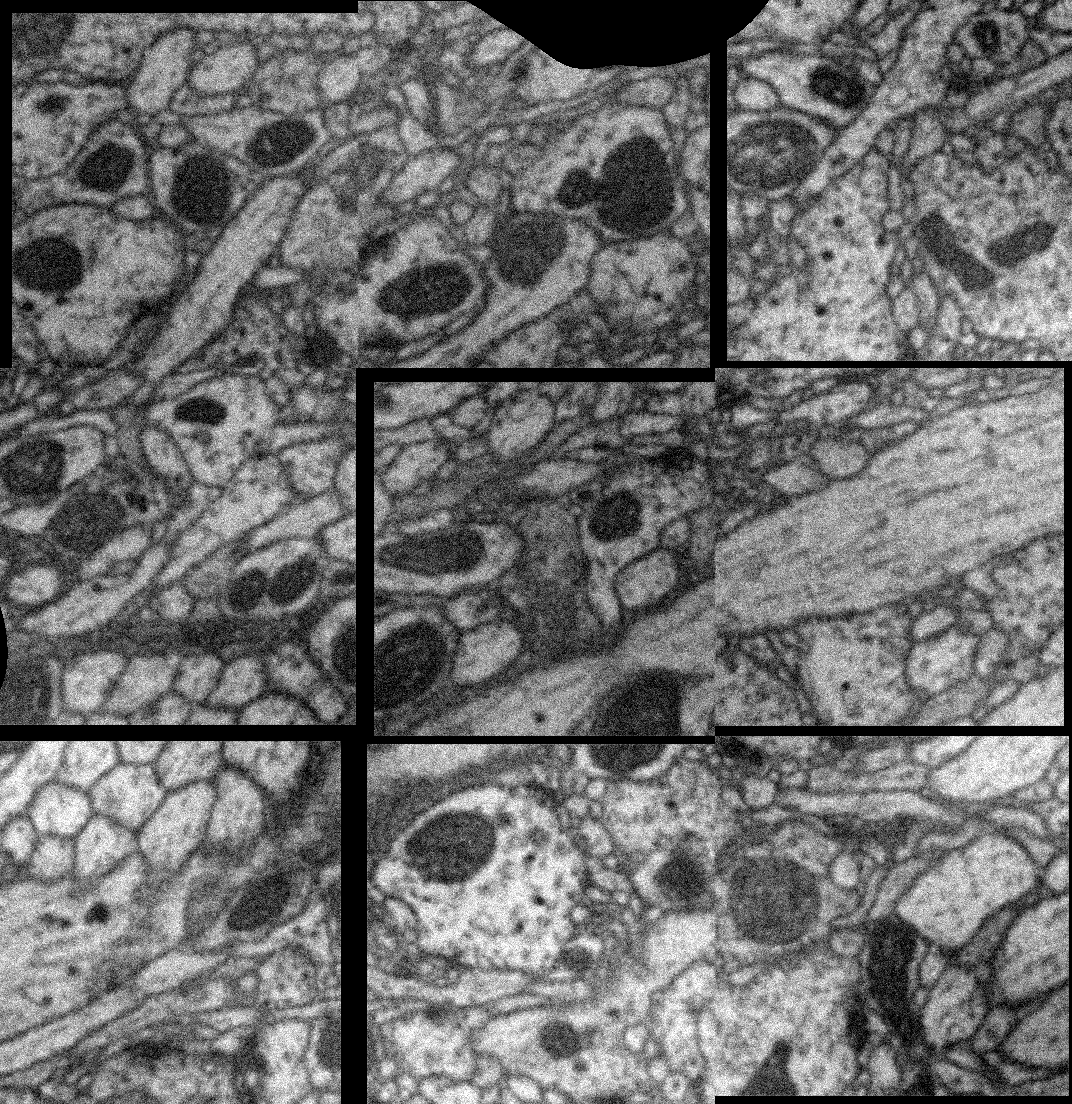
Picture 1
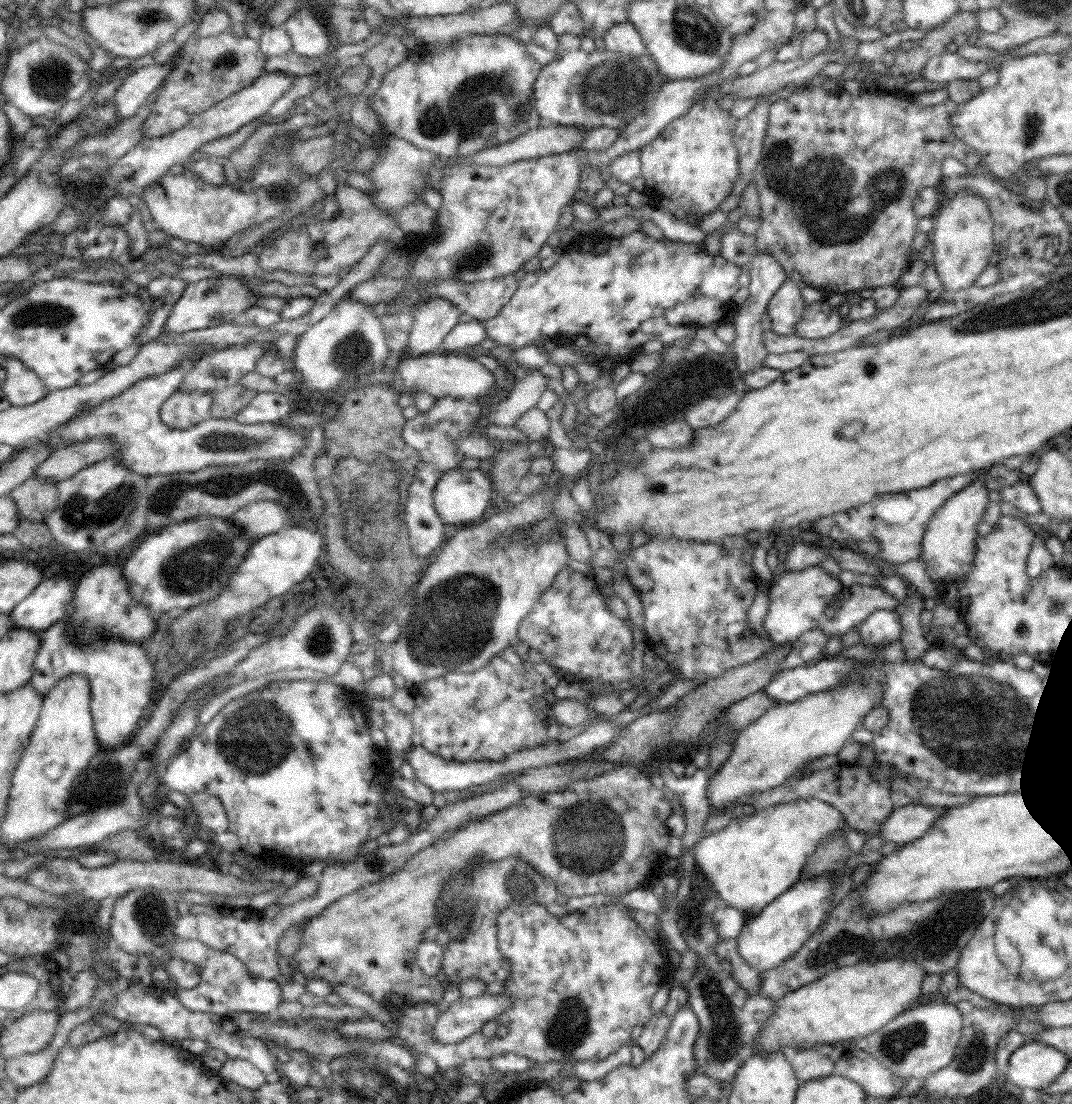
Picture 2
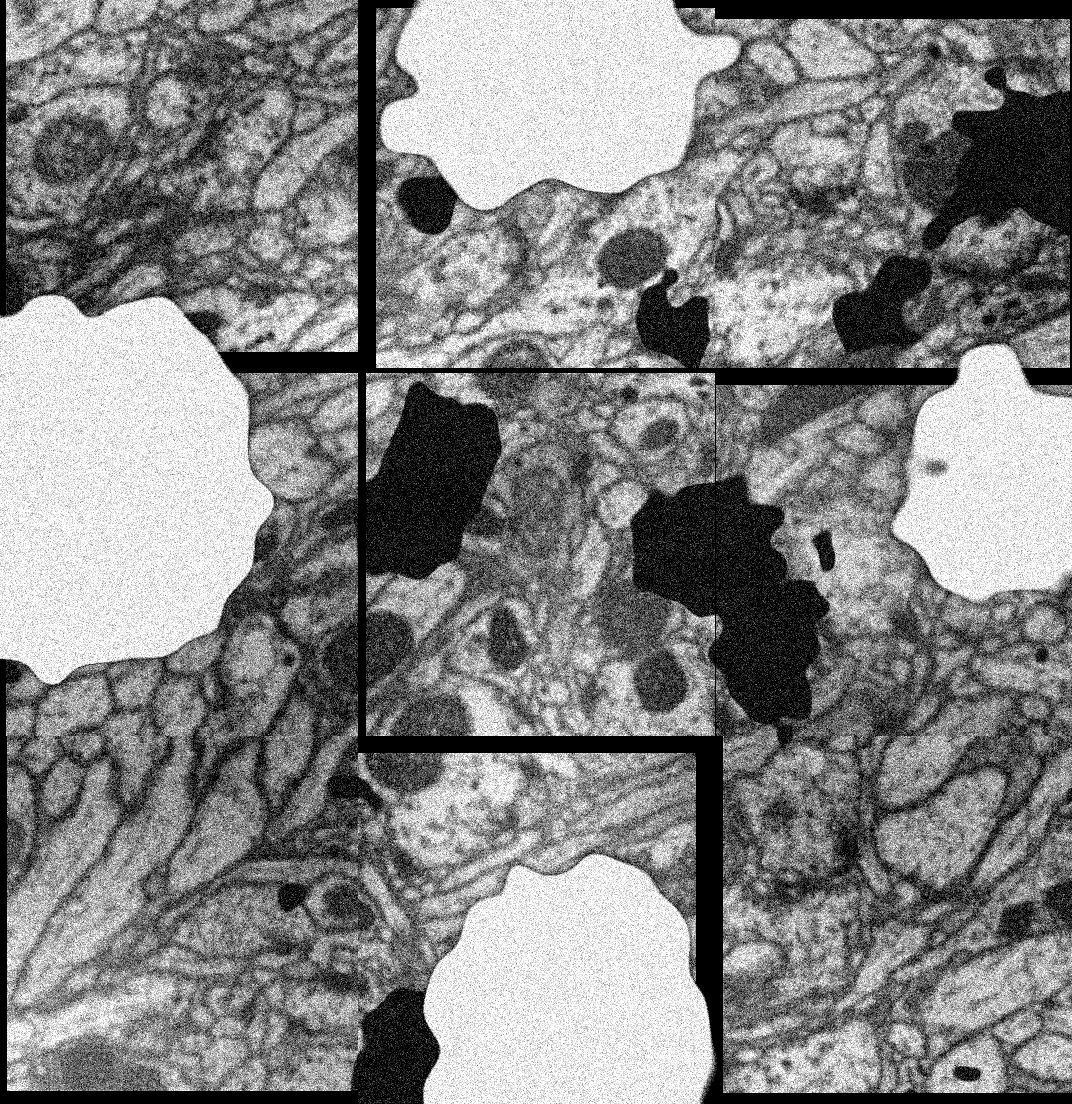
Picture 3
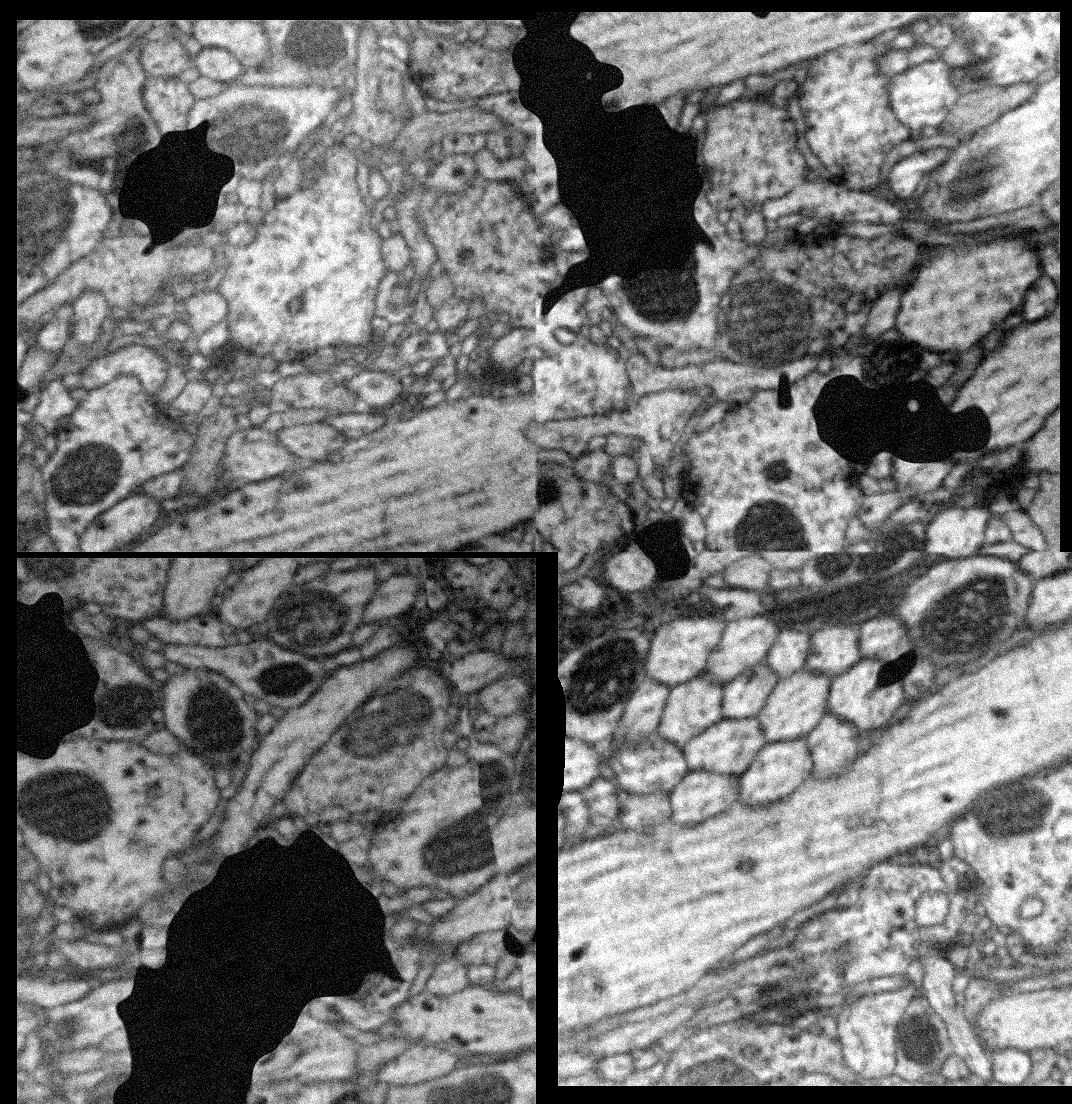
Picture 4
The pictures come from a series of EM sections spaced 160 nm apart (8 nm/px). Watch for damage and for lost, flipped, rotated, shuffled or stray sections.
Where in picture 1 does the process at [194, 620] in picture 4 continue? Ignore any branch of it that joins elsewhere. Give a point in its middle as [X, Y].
[187, 103]

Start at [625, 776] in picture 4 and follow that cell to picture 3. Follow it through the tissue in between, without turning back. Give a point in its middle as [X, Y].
[85, 737]

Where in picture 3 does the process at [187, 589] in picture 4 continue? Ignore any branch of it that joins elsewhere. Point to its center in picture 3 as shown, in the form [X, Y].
[131, 2]

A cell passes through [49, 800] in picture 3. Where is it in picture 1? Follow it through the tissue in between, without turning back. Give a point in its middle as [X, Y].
[52, 859]

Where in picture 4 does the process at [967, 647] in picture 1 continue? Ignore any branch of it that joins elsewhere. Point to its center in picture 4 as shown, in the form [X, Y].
[923, 95]

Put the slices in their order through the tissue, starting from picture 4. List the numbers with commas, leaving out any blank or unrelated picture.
4, 1, 2, 3

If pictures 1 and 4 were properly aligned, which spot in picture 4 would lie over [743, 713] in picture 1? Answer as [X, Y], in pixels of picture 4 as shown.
[742, 135]

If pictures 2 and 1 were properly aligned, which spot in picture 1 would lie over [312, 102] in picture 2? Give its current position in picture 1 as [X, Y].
[446, 194]

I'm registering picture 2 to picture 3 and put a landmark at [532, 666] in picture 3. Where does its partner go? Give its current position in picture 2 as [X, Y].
[351, 661]

